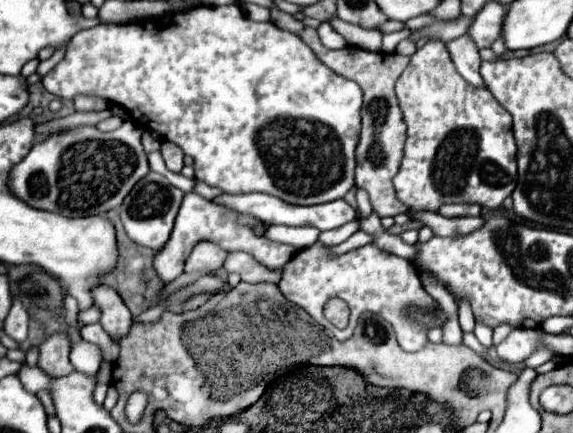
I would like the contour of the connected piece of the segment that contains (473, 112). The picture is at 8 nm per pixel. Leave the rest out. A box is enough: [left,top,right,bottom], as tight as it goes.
[393,41,517,211]

